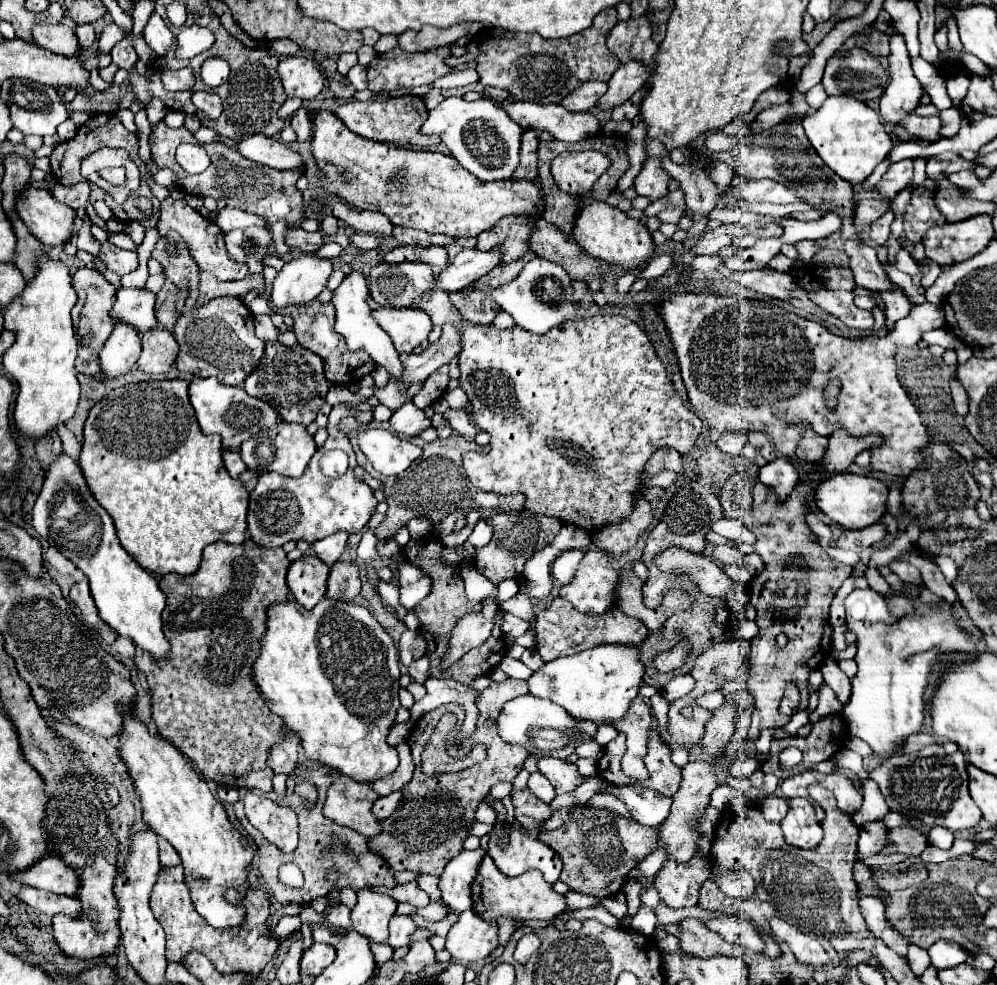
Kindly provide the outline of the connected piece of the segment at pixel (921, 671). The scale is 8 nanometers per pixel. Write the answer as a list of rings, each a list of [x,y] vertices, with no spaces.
[[[855,589],[851,597],[845,599],[845,619],[847,627],[853,625],[853,633],[857,637],[857,655],[855,661],[859,665],[855,679],[851,681],[851,699],[843,707],[843,719],[847,729],[853,737],[863,739],[877,757],[889,759],[899,755],[899,749],[905,745],[905,739],[911,733],[919,733],[925,719],[925,689],[931,677],[931,665],[937,663],[937,657],[949,653],[967,653],[977,655],[977,641],[975,637],[961,627],[955,607],[943,605],[929,615],[905,615],[895,617],[891,615],[885,599],[873,589]]]

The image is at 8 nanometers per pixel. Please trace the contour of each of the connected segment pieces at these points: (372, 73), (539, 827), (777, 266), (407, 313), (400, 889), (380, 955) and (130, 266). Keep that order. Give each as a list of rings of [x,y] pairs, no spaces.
[[[395,47],[391,53],[377,55],[367,65],[368,89],[371,89],[371,91],[395,91],[395,89],[401,89],[401,87],[411,89],[411,87],[433,83],[435,79],[453,71],[451,67],[445,65],[445,59],[449,55],[451,55],[449,47],[437,47],[437,49],[425,51],[425,53],[407,53],[401,47]]]
[[[529,789],[519,791],[519,793],[511,793],[511,801],[513,801],[513,807],[515,807],[517,821],[529,831],[529,835],[537,837],[541,831],[547,831],[543,827],[543,823],[553,813],[549,803],[537,799]]]
[[[778,253],[768,263],[768,267],[781,273],[787,273],[790,271],[794,264],[794,260]]]
[[[377,309],[373,311],[377,323],[387,331],[393,347],[399,353],[411,353],[417,345],[427,341],[433,323],[423,309]]]
[[[415,881],[405,883],[405,885],[397,885],[397,887],[392,889],[387,887],[371,887],[371,889],[374,892],[391,896],[399,903],[408,903],[415,907],[415,909],[421,909],[421,907],[425,907],[429,903],[427,893],[421,891]]]
[[[372,942],[370,945],[377,964],[383,964],[392,958],[394,949],[387,942],[384,944]]]
[[[105,241],[101,245],[101,253],[99,257],[109,265],[109,269],[113,269],[117,275],[127,275],[131,271],[137,269],[137,253],[133,251],[125,251],[119,249],[115,245],[109,245],[109,241]]]

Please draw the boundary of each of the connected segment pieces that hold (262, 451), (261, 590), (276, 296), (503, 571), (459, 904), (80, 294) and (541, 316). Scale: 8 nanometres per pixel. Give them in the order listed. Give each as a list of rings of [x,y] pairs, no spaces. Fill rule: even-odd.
[[[281,423],[281,425],[277,425],[277,429],[261,431],[261,435],[249,437],[241,445],[241,457],[249,469],[259,469],[263,473],[277,471],[285,477],[301,477],[315,451],[317,451],[317,445],[315,445],[313,437],[305,431],[305,427],[301,427],[297,423]]]
[[[253,539],[241,545],[229,545],[217,541],[203,549],[203,561],[193,575],[167,573],[159,579],[159,587],[167,597],[163,611],[165,635],[171,641],[169,663],[153,663],[145,651],[137,651],[135,663],[147,675],[151,687],[153,721],[161,737],[175,741],[197,767],[197,771],[227,787],[247,785],[249,789],[271,791],[273,771],[267,767],[269,749],[287,737],[299,737],[295,731],[287,729],[279,715],[267,707],[257,685],[251,679],[253,659],[257,655],[261,631],[265,631],[265,607],[271,603],[281,603],[287,597],[285,573],[289,559],[285,551],[263,551]]]
[[[311,253],[291,259],[273,281],[271,303],[277,311],[289,305],[307,305],[327,287],[333,267],[329,259],[319,259]]]
[[[525,509],[511,513],[495,513],[485,521],[493,527],[493,539],[489,545],[475,549],[475,569],[483,573],[493,585],[501,583],[503,579],[521,579],[525,561],[531,559],[533,551],[545,549],[563,527],[559,519],[549,519],[545,515],[529,513]]]
[[[481,849],[461,851],[461,855],[453,857],[445,865],[445,871],[439,877],[439,889],[451,911],[463,913],[471,909],[471,883],[477,875],[483,855],[485,853]]]
[[[89,267],[77,269],[71,285],[77,291],[77,303],[71,311],[75,335],[79,337],[79,357],[75,361],[75,369],[79,373],[85,373],[85,375],[91,375],[91,377],[101,377],[99,349],[109,339],[109,331],[113,333],[113,327],[115,327],[113,319],[111,319],[111,329],[109,329],[109,307],[113,307],[113,295],[115,295],[117,289],[109,281],[105,281],[105,277],[99,271],[89,269]]]
[[[535,257],[533,261],[529,261],[529,263],[523,267],[523,271],[519,273],[517,279],[513,279],[509,285],[497,289],[497,291],[493,293],[493,299],[501,305],[503,311],[507,311],[507,313],[515,319],[515,325],[519,325],[521,329],[525,329],[525,331],[529,331],[529,333],[545,335],[545,333],[549,333],[555,325],[559,325],[559,323],[563,323],[563,321],[569,321],[569,319],[573,319],[573,317],[577,315],[579,305],[573,303],[573,301],[568,302],[568,299],[571,299],[571,295],[573,295],[573,287],[571,287],[571,277],[569,277],[566,270],[561,269],[561,265],[555,265],[555,263],[547,261],[547,259]],[[545,277],[553,277],[555,281],[561,283],[563,288],[563,296],[557,298],[555,303],[545,303],[545,299],[539,297],[539,293],[535,293],[535,289],[533,289],[533,287],[539,285]],[[555,307],[559,309],[559,313],[555,313]]]

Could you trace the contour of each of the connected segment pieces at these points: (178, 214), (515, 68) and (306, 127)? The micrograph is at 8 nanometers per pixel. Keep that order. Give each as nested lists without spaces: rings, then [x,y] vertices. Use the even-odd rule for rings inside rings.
[[[165,199],[161,201],[161,217],[159,217],[159,235],[165,237],[169,231],[177,231],[183,241],[187,243],[189,255],[195,259],[195,263],[199,265],[201,271],[209,271],[211,275],[215,275],[219,281],[241,281],[247,275],[247,265],[237,265],[235,261],[231,261],[227,257],[225,251],[225,241],[223,241],[223,231],[207,217],[203,217],[199,211],[191,209],[183,199]]]
[[[615,7],[601,11],[593,27],[565,39],[543,39],[505,29],[483,29],[467,45],[467,55],[477,61],[479,81],[509,91],[515,99],[533,103],[561,103],[587,81],[609,81],[621,61],[607,51],[605,37],[617,23]]]
[[[297,109],[291,117],[291,127],[297,133],[297,141],[309,141],[311,139],[311,119],[309,119],[309,111],[307,109]]]

